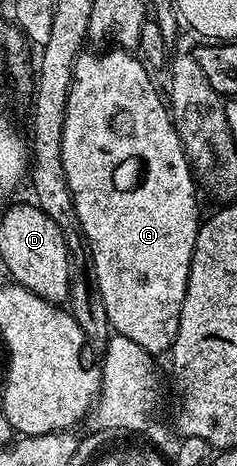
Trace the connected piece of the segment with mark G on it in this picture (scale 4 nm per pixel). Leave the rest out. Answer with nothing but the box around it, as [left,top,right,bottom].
[62,49,200,357]

